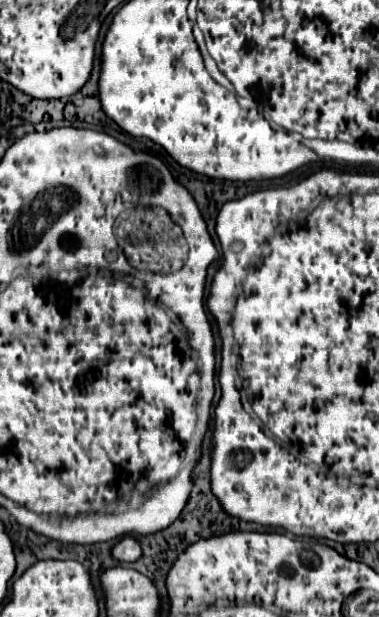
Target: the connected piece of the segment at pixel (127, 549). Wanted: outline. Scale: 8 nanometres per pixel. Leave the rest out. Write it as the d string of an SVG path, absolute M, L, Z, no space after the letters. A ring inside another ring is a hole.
M124 536L112 550L112 556L116 560L124 560L124 562L134 562L142 556L142 546L134 536Z

